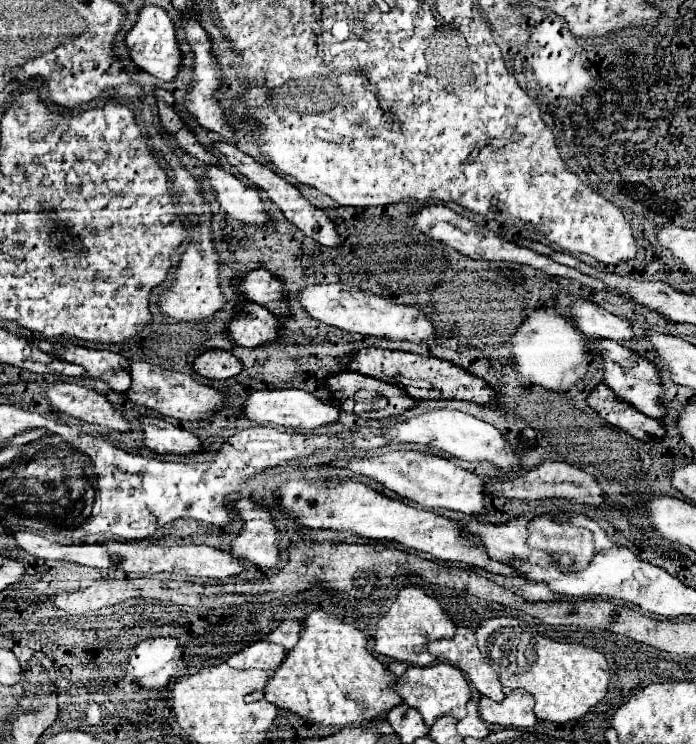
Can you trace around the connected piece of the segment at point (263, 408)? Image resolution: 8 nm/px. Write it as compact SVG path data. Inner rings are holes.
M262 390L262 392L252 392L246 400L244 416L248 420L254 420L258 424L280 424L286 428L302 428L302 430L316 430L322 426L336 424L340 420L340 410L332 404L324 404L316 396L304 392L304 390Z

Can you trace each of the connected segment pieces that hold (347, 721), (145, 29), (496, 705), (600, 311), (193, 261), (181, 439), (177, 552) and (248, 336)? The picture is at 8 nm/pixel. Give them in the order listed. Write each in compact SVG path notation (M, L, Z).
M314 610L304 620L302 638L274 672L270 684L266 684L262 692L246 696L246 702L266 700L276 708L290 710L316 724L352 726L372 722L402 704L402 698L392 686L396 680L398 678L372 656L358 628L340 622L324 610Z
M146 6L140 10L138 14L138 22L136 26L126 34L126 46L130 50L132 62L140 66L140 70L150 72L152 76L156 76L162 82L172 82L180 70L180 62L182 62L182 52L178 46L178 38L176 38L176 28L172 24L172 20L168 18L166 10L156 8L156 6Z
M524 690L510 692L502 702L494 702L486 696L480 700L480 714L488 724L530 728L538 722L534 716L534 698Z
M560 294L556 298L560 314L568 314L586 338L606 338L614 342L636 340L630 320L606 312L602 306L586 300Z
M200 222L200 238L194 238L190 242L188 252L184 252L176 270L176 284L162 296L160 308L176 320L202 322L206 318L212 318L218 310L222 310L224 304L226 296L220 292L220 256L212 242L210 224Z
M140 418L144 426L144 442L156 454L180 454L190 456L202 452L200 438L184 428L178 428L164 418Z
M106 542L110 552L120 554L122 562L120 568L126 572L142 572L142 574L176 574L176 576L198 576L198 578L230 578L244 572L242 560L234 560L228 552L212 548L212 546L198 546L198 544L180 544L180 546L164 546L164 544L120 544L120 542Z
M252 304L250 312L240 314L230 322L228 338L240 346L256 348L276 342L280 338L280 328L282 322L268 308Z

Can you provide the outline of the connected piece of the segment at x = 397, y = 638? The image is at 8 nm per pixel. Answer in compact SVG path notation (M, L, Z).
M406 586L400 590L396 602L388 610L388 614L378 622L376 628L376 644L374 650L378 654L390 656L394 660L406 662L410 666L430 666L436 662L434 656L428 652L428 644L440 638L454 636L456 624L450 620L450 616L442 610L438 600L428 596L424 590L416 586Z

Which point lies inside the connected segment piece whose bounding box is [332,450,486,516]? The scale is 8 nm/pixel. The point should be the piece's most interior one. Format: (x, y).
(432, 482)

